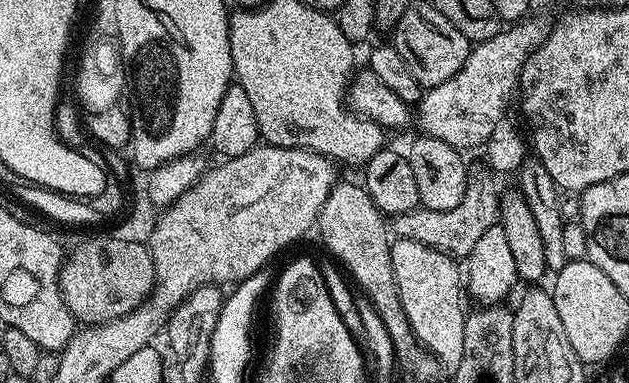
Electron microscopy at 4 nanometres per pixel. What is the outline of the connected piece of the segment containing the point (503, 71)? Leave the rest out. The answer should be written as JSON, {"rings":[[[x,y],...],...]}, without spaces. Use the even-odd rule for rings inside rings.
{"rings":[[[529,18],[524,22],[514,23],[502,30],[495,38],[485,40],[481,44],[473,44],[465,65],[451,78],[447,78],[447,82],[428,89],[422,95],[415,108],[415,120],[421,123],[420,131],[424,135],[439,138],[458,150],[480,149],[484,145],[485,141],[489,139],[491,130],[497,125],[497,121],[506,113],[504,112],[505,107],[508,106],[509,99],[513,96],[513,87],[515,89],[518,87],[521,71],[527,58],[545,41],[547,24],[533,19]]]}

